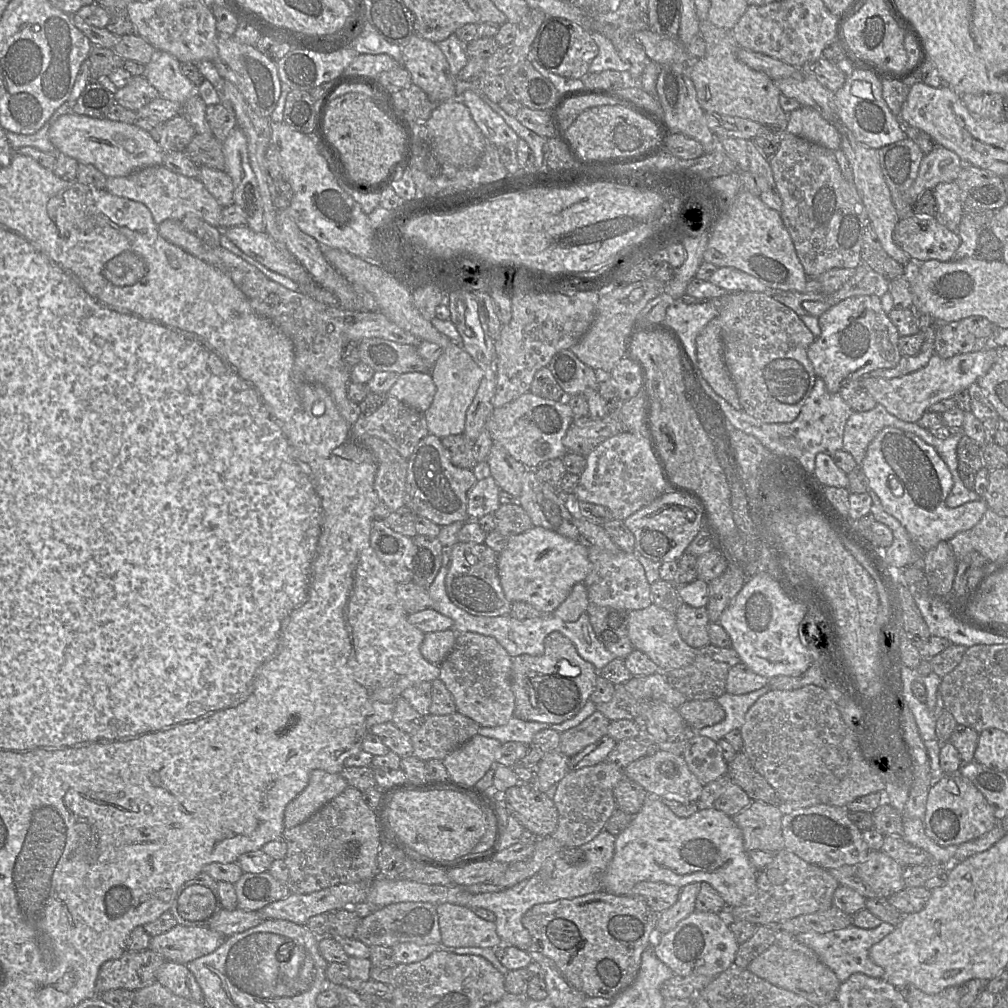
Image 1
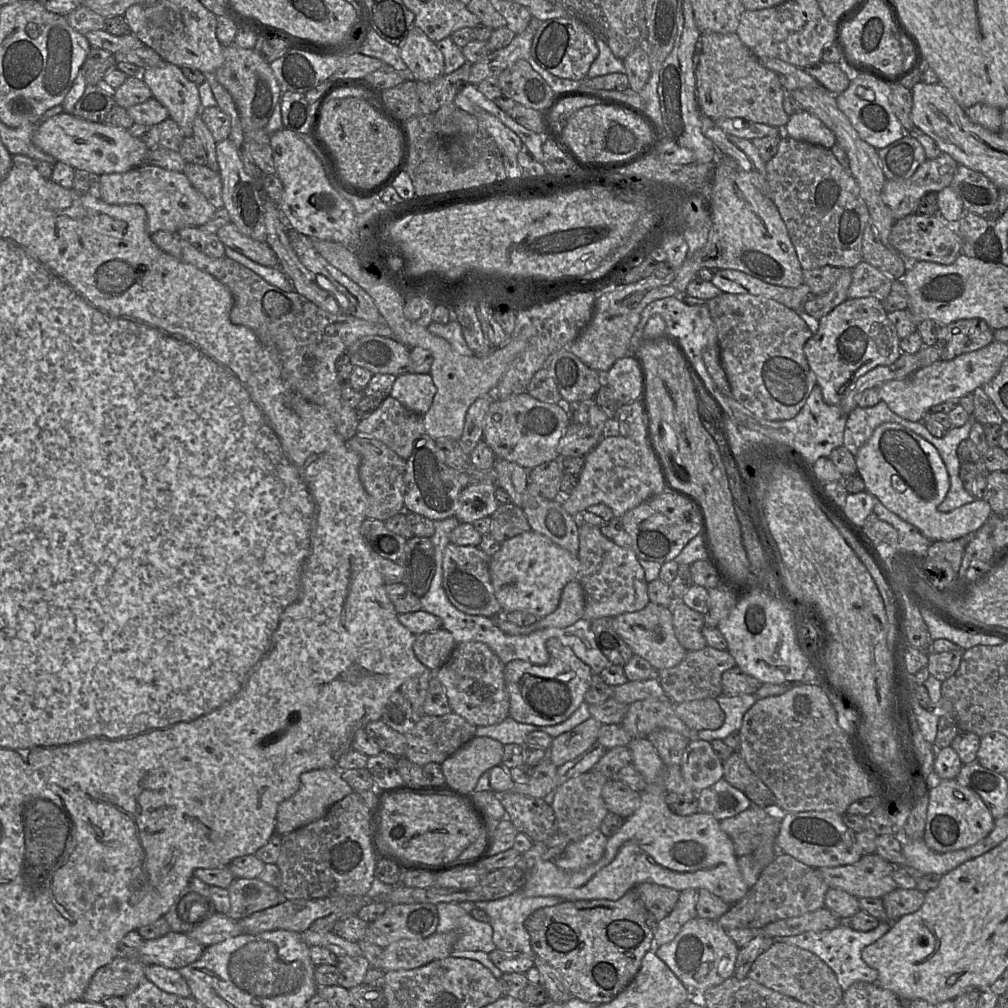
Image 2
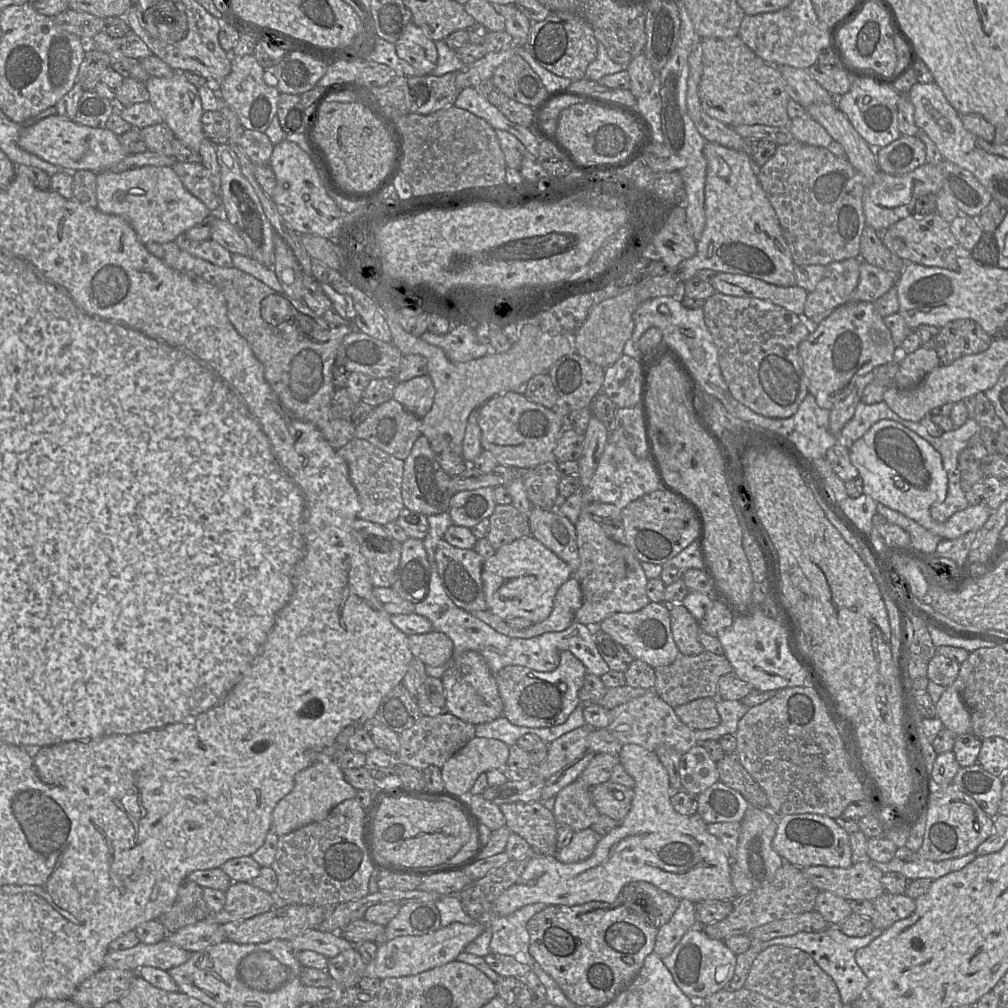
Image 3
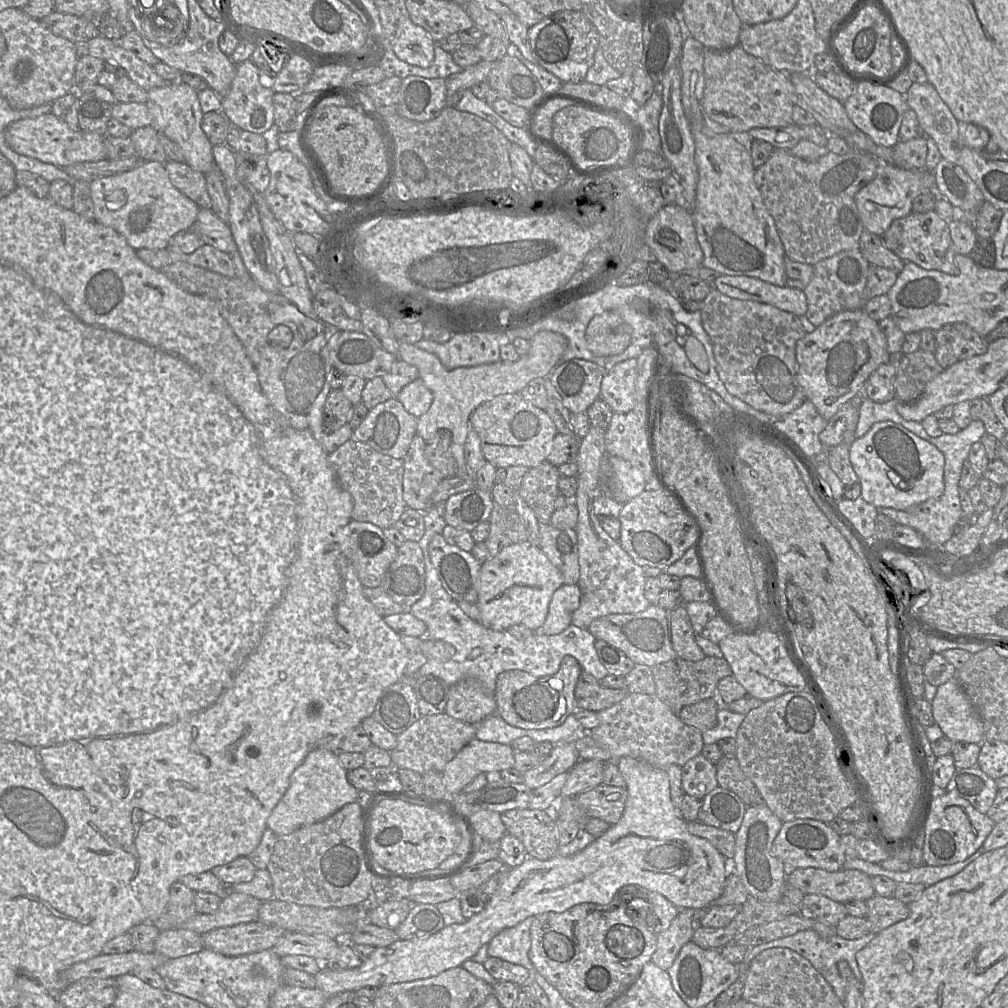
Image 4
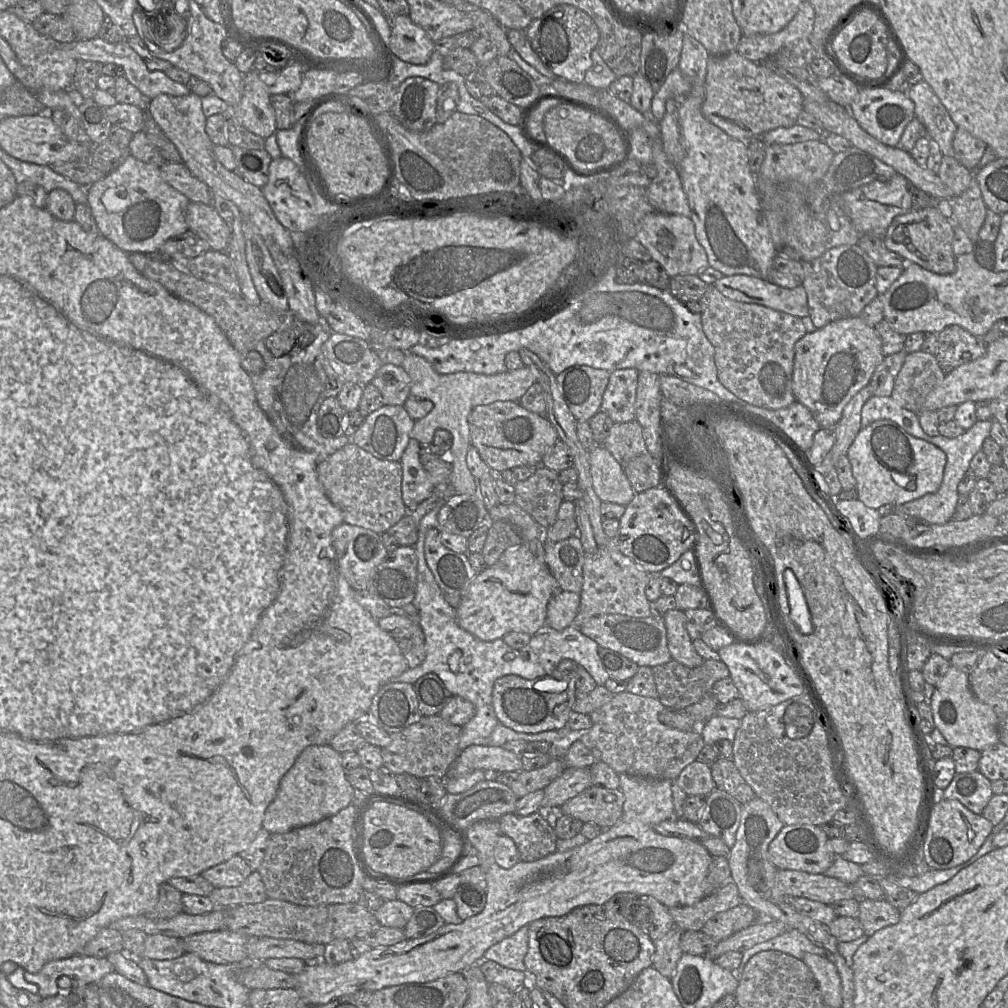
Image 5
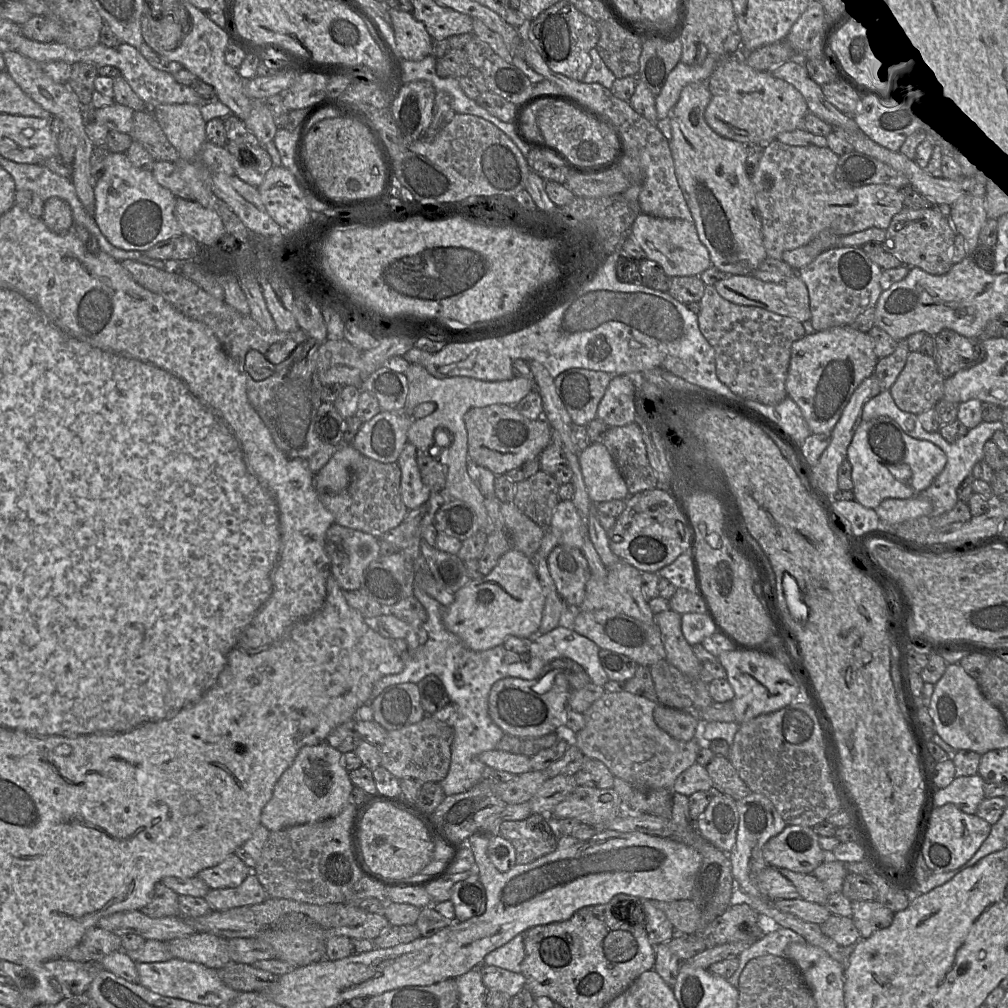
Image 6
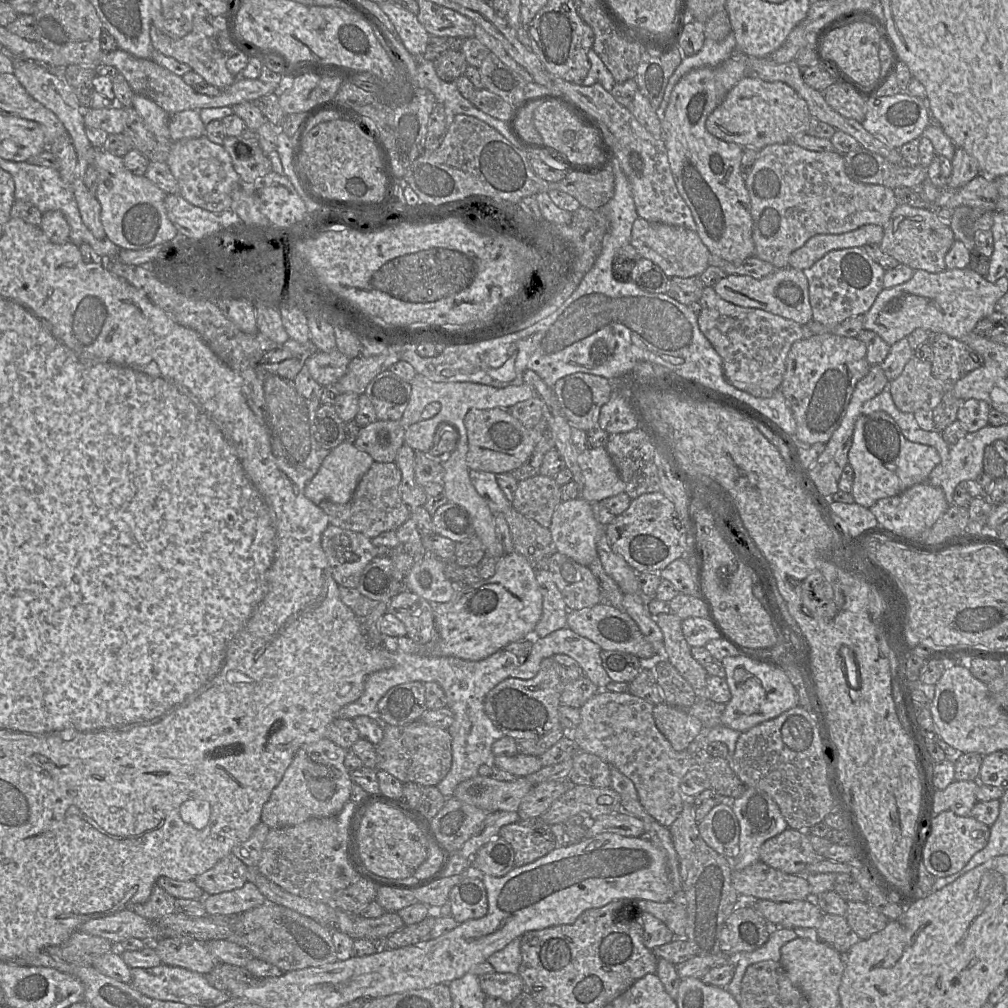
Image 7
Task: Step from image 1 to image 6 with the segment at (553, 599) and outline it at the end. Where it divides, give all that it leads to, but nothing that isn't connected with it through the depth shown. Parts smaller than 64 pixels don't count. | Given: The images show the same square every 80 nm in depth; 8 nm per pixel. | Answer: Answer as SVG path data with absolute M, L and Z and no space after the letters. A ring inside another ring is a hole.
M514 548L500 558L488 575L470 580L454 596L454 602L444 607L443 624L473 651L503 645L513 636L533 638L538 634L545 595L531 559Z

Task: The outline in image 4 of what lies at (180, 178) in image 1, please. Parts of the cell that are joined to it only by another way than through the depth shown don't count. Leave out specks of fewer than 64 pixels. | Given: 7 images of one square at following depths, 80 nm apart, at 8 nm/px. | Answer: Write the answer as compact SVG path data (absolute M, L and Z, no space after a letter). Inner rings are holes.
M141 161L131 170L95 179L90 193L95 221L117 231L135 250L167 248L172 237L196 222L200 210L171 183L165 165L156 161Z

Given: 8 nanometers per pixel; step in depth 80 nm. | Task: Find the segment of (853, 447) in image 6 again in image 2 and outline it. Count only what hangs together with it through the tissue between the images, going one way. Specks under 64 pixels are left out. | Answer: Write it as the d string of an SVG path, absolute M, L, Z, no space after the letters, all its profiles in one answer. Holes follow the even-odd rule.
M885 422L878 426L870 439L859 448L855 455L857 473L862 477L865 491L869 492L891 512L915 526L928 540L952 541L963 536L971 536L993 514L987 501L975 499L950 512L941 512L938 507L950 488L950 478L938 450L920 435L894 422Z

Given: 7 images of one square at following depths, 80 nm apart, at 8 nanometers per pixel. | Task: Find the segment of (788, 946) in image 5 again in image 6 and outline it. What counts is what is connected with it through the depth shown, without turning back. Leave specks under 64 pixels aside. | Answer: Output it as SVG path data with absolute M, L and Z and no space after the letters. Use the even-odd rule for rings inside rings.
M784 927L764 934L757 942L740 953L738 956L739 965L733 975L727 980L732 986L738 988L740 975L749 960L767 954L786 957L788 945L794 942L807 943L800 934Z

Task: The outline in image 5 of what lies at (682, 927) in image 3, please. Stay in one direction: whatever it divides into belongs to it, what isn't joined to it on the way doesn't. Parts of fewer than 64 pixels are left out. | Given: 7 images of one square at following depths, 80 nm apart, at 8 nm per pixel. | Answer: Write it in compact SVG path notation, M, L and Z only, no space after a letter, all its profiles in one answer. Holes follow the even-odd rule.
M674 926L663 937L655 941L652 966L670 980L683 954L680 948L680 939L683 932L680 928Z

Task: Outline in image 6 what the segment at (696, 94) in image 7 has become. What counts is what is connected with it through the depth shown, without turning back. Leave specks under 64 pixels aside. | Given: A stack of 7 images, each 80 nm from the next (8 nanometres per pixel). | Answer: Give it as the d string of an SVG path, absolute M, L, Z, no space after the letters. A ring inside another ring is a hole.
M707 82L691 83L683 88L679 101L669 116L669 147L678 184L692 214L701 243L707 248L713 266L726 275L749 275L767 258L763 244L762 222L751 176L745 163L748 146L724 138L707 124L704 113L711 100Z

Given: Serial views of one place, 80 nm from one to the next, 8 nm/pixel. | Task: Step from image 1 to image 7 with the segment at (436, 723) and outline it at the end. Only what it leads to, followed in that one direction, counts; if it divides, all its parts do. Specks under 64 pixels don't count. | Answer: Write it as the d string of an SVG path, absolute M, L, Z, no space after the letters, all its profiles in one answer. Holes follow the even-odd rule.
M420 720L401 726L384 725L383 739L376 746L375 770L386 771L402 783L437 786L451 768L451 744L448 729L429 726Z

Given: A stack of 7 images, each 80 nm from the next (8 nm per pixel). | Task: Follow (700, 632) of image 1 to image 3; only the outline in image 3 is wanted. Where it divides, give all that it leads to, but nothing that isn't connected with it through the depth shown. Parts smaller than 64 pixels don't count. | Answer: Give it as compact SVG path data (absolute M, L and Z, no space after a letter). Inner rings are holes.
M682 603L670 605L671 631L682 655L695 656L705 651L699 641L700 622Z

